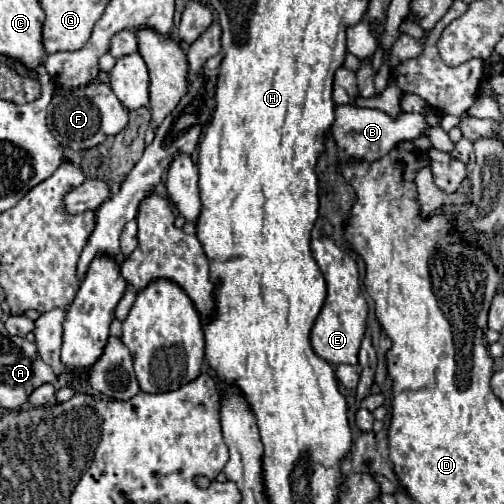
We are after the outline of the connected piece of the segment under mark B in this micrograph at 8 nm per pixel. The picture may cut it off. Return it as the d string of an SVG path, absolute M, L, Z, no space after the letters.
M336 106L336 120L330 128L338 144L338 152L342 156L354 156L356 160L378 160L384 152L392 150L400 140L414 140L426 134L430 124L426 122L424 114L408 114L400 112L398 118L388 116L382 110L370 108L356 108L356 106Z

